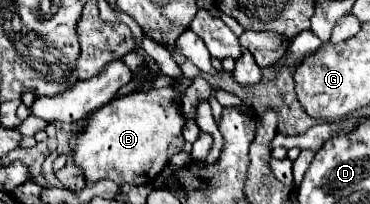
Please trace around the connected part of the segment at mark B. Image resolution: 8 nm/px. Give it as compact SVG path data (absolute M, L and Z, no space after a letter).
M152 88L148 92L134 92L124 98L116 98L110 104L98 108L86 130L74 134L76 142L74 164L82 168L86 180L114 180L116 184L150 184L166 168L172 154L182 150L182 128L186 118L180 104L176 104L176 90Z

